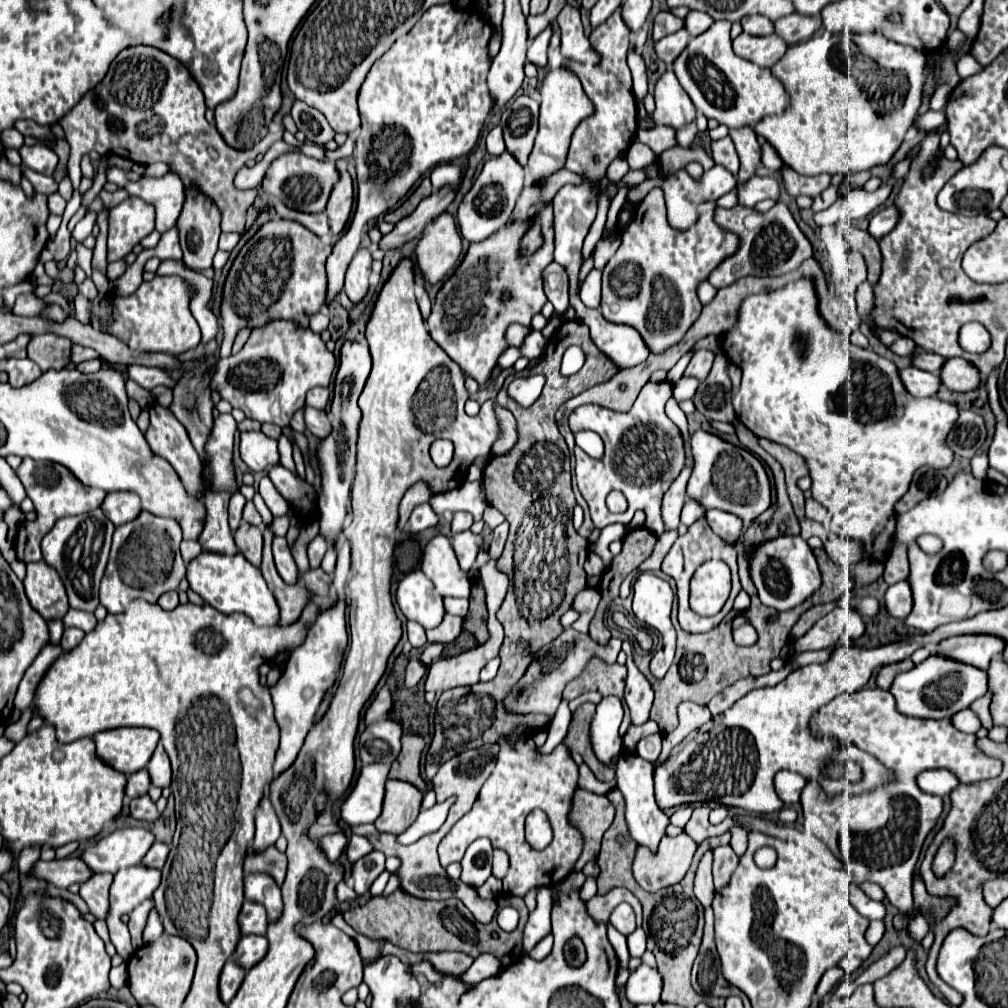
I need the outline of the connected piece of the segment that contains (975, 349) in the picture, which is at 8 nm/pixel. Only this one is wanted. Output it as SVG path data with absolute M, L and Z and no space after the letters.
M971 321L961 327L959 343L969 353L985 353L991 347L991 335L981 323Z

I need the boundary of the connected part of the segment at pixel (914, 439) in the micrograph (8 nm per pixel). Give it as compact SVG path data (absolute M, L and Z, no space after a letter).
M811 277L791 281L791 283L783 285L781 289L775 289L775 291L769 291L769 293L749 295L741 303L735 325L725 335L721 335L721 349L727 355L727 359L743 371L741 387L735 395L735 413L741 419L741 423L747 425L757 437L765 437L769 441L781 443L781 445L789 447L791 451L795 451L797 455L801 455L805 465L807 465L809 477L813 481L813 485L811 485L813 499L819 501L831 515L829 529L837 535L845 535L845 537L861 541L865 557L881 561L887 555L889 543L893 541L893 531L895 531L895 511L893 511L893 507L899 501L899 497L909 489L909 483L913 479L915 469L919 469L921 465L931 465L931 467L943 469L953 461L953 451L945 445L945 435L951 431L953 423L957 421L957 415L959 415L957 407L947 403L947 401L939 401L937 397L919 399L919 397L909 395L905 391L905 387L901 387L897 367L889 359L879 357L871 349L863 349L863 347L857 347L857 345L845 345L843 347L843 341L839 341L837 331L833 331L819 313L819 301L817 301L817 293L815 293L815 285L813 285Z

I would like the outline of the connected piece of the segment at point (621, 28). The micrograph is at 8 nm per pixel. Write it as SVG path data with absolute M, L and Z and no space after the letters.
M617 9L605 23L593 29L591 45L595 51L601 53L601 63L597 67L587 67L575 61L567 61L567 65L583 83L585 95L591 99L595 113L585 117L577 129L573 131L571 145L565 159L565 169L569 171L585 171L589 179L603 179L609 163L617 157L623 157L629 149L635 131L637 131L637 109L635 109L635 95L631 85L631 71L627 67L627 51L629 51L629 29L621 19L621 11Z

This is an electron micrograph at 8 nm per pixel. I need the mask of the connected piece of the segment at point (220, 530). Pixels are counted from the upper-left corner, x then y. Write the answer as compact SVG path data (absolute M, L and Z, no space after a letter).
M207 489L203 505L205 505L205 529L199 537L199 543L205 551L235 555L237 547L233 541L233 533L227 523L227 505L231 499L231 491L213 491Z

